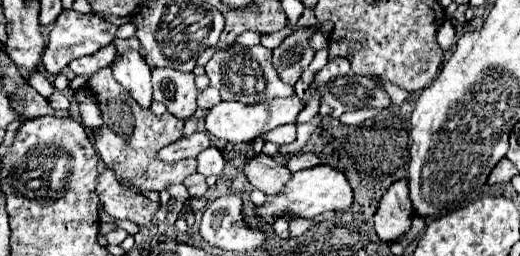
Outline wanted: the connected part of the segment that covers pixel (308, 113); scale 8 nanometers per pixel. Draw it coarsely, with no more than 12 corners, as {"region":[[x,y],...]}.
{"region":[[312,96],[296,124],[310,122],[318,114],[320,98]]}

